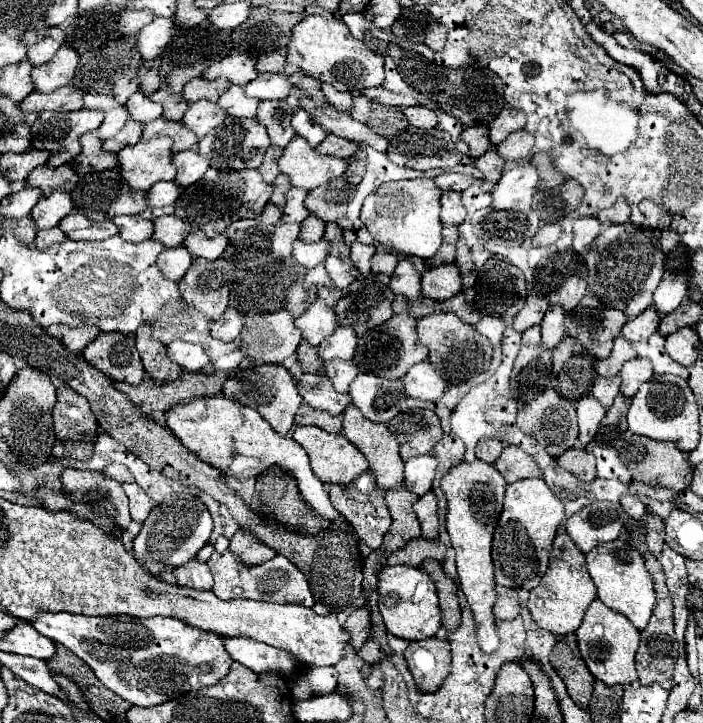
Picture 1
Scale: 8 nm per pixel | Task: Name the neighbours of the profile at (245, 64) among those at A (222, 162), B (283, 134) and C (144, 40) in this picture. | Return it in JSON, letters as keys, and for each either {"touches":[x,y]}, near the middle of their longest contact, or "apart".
{"A":"apart","B":"apart","C":"apart"}

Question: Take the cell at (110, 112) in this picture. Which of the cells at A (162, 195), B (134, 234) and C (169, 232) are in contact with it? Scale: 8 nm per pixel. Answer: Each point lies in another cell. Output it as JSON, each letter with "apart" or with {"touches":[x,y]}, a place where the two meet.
{"A":"apart","B":"apart","C":"apart"}

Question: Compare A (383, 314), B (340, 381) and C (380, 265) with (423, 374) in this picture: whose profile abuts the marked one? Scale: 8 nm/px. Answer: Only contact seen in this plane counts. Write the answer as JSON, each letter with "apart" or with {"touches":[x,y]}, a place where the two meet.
{"A":"apart","B":"apart","C":"apart"}

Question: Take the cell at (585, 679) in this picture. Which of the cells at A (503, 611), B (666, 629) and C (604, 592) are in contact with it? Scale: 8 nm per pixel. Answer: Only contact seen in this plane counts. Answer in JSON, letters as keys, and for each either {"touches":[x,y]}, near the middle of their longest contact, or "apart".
{"A":"apart","B":"apart","C":"apart"}

